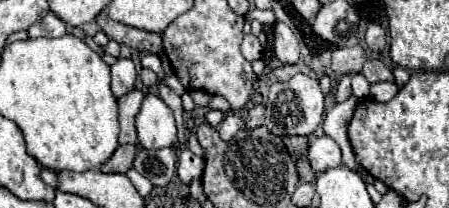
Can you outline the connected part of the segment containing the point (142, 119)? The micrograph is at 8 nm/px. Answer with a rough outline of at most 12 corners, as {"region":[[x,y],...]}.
{"region":[[153,93],[137,115],[139,143],[163,149],[177,143],[173,111]]}

